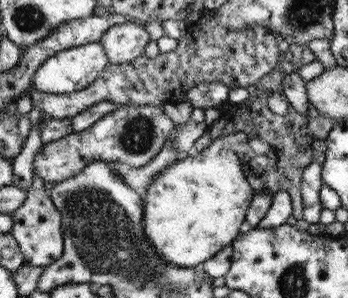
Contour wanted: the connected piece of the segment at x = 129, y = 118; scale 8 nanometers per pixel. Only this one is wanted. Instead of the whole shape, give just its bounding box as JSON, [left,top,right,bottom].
[33,102,176,184]

